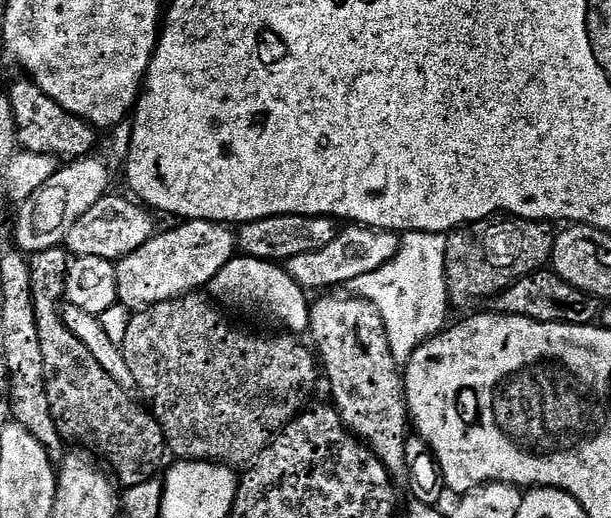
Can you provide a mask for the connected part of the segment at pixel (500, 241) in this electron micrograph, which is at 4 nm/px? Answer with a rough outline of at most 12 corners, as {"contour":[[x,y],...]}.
{"contour":[[519,217],[475,221],[447,239],[456,306],[539,272],[555,230]]}

